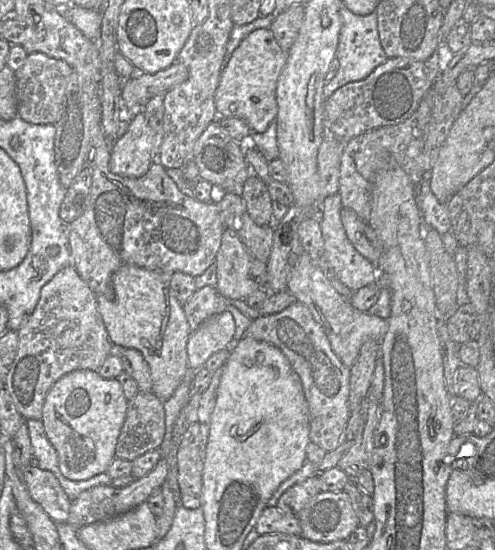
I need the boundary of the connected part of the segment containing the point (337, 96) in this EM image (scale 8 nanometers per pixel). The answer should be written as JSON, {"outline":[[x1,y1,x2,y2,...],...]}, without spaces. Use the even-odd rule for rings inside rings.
{"outline":[[437,51,425,61,388,58,365,79,347,83,325,100,323,136,317,154,320,204,323,199,338,193,340,158,348,142,368,130,395,125,409,118,439,73]]}

